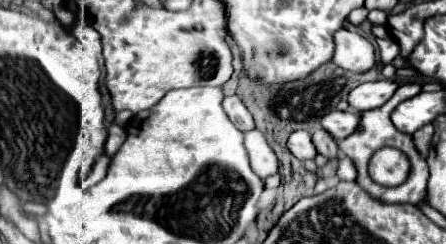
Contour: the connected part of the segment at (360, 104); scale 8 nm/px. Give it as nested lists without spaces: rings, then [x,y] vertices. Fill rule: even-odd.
[[[380,79],[374,83],[362,83],[356,89],[350,91],[348,103],[356,111],[370,111],[382,107],[398,89],[398,85],[392,79]]]

